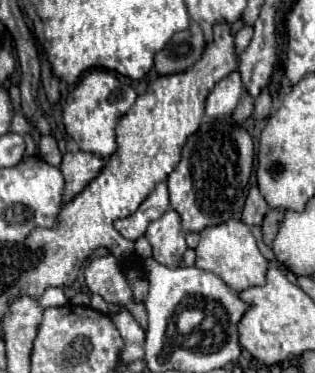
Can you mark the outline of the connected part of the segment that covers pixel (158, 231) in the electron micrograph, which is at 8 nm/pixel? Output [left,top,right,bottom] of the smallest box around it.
[145,209,187,267]

